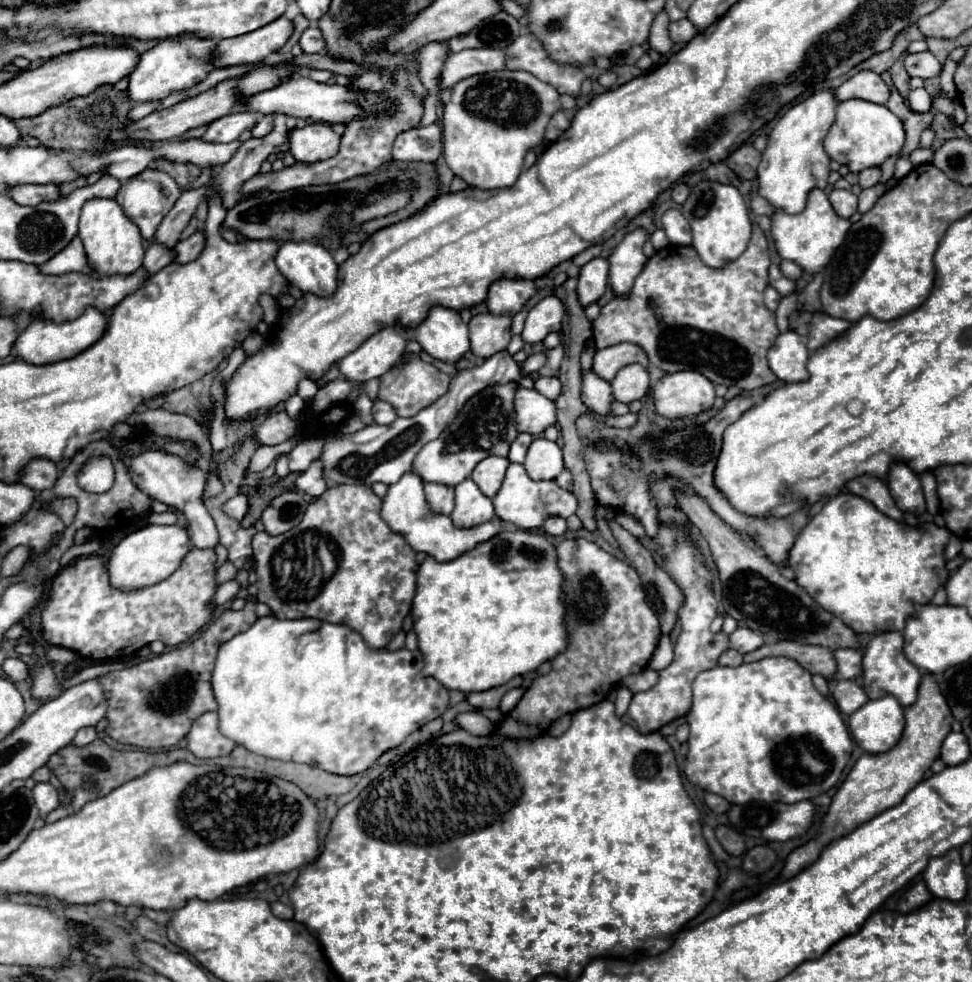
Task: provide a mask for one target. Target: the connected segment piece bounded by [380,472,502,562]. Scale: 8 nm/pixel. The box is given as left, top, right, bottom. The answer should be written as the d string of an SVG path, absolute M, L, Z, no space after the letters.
M406 472L396 484L392 484L388 488L388 494L382 500L380 516L390 526L390 530L404 536L404 540L410 544L410 548L414 552L424 552L438 562L454 560L454 558L458 558L458 554L472 550L476 544L490 540L494 534L498 534L502 530L500 520L484 522L484 524L474 526L474 528L458 528L452 524L452 520L448 516L434 514L430 510L430 504L426 502L422 480L412 472Z

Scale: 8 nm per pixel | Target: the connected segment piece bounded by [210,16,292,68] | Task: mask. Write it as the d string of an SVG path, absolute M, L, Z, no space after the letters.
M282 16L276 22L270 22L254 32L218 42L212 52L210 62L216 68L230 68L230 66L262 62L268 54L280 50L290 38L290 34L292 34L292 22Z

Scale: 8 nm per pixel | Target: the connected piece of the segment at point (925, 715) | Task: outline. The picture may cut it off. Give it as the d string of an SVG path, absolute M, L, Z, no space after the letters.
M926 672L922 676L920 688L918 688L918 700L912 706L904 708L904 716L906 716L906 728L904 728L900 742L886 754L878 754L878 756L864 754L854 764L854 768L850 770L850 774L838 788L836 796L832 798L830 812L824 816L824 822L822 822L822 834L816 840L804 844L802 848L796 848L788 856L780 878L796 876L800 870L810 866L820 856L820 850L828 842L852 832L856 826L874 818L882 810L896 806L898 802L902 802L902 798L914 786L918 786L922 782L924 772L940 756L942 742L944 742L946 734L952 730L952 720L954 720L950 714L950 708L946 706L946 698L942 698L942 692L940 692L940 686L938 686L938 680L934 674Z

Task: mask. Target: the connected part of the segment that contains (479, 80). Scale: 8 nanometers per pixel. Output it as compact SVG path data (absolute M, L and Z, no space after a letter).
M500 70L500 72L488 72L484 76L470 76L452 88L450 100L444 106L442 130L444 130L446 164L458 178L462 178L472 188L496 190L496 188L514 186L518 174L522 172L524 156L530 150L542 146L546 126L558 110L562 110L558 90L554 90L554 86L538 80L528 72Z

